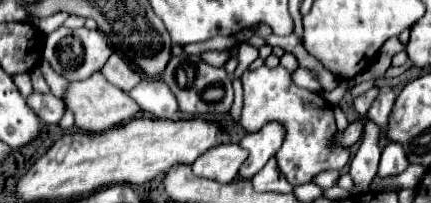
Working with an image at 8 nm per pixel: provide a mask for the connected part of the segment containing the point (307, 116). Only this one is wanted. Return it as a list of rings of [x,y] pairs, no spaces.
[[[263,65],[255,71],[245,71],[241,81],[243,81],[243,91],[245,91],[241,125],[249,133],[253,133],[253,131],[259,131],[267,121],[275,119],[275,121],[281,121],[287,129],[285,141],[279,153],[275,155],[275,159],[279,163],[281,173],[293,187],[313,181],[315,175],[331,169],[329,163],[339,165],[335,171],[341,171],[347,165],[350,160],[350,150],[333,143],[333,137],[337,133],[335,115],[333,115],[333,107],[323,95],[311,93],[307,89],[293,85],[291,73],[281,65],[273,69]]]

